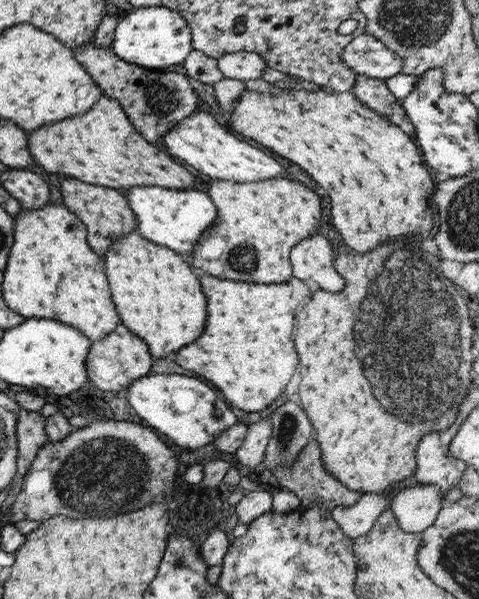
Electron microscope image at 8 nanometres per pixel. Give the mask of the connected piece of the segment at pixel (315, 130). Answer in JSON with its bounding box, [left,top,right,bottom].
[229,86,436,252]

